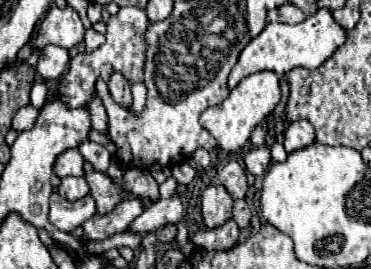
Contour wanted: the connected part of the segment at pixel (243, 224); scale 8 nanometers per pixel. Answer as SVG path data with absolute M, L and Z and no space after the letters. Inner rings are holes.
M237 199L233 205L233 219L239 225L239 229L247 229L251 223L251 209L245 203L245 199Z

